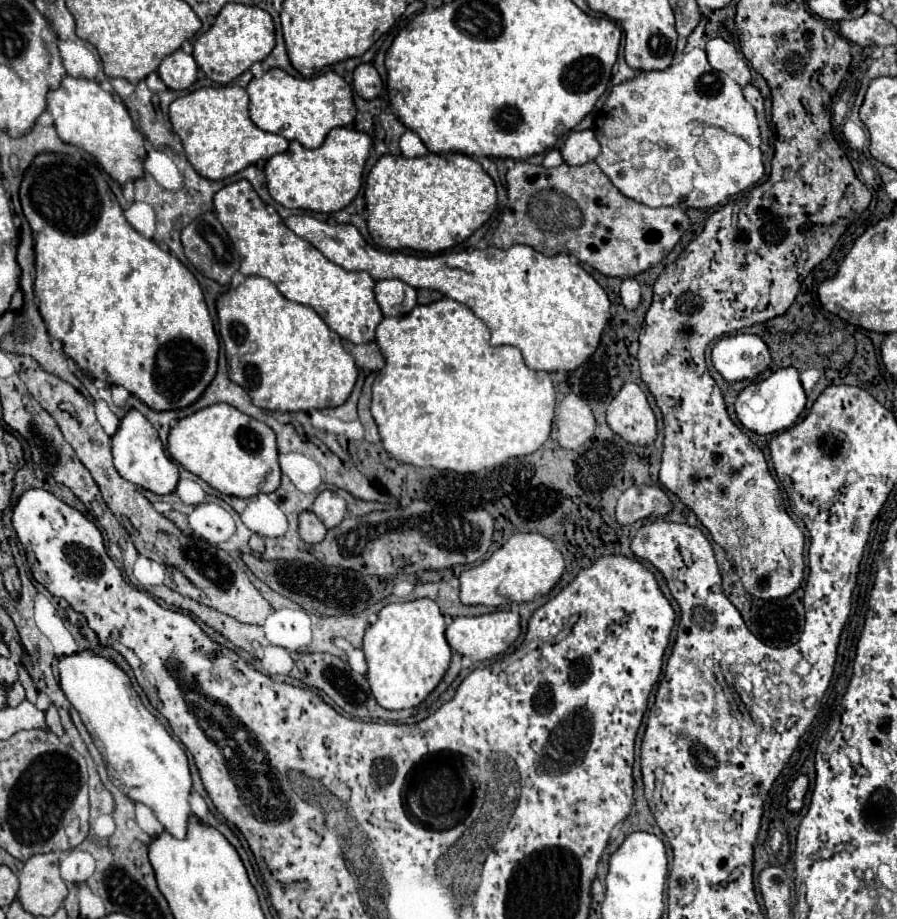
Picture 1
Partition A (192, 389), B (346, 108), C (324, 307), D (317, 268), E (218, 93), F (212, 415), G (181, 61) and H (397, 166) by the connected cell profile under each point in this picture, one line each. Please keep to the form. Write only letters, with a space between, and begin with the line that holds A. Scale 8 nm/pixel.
A
B
C D
E
F
G
H

